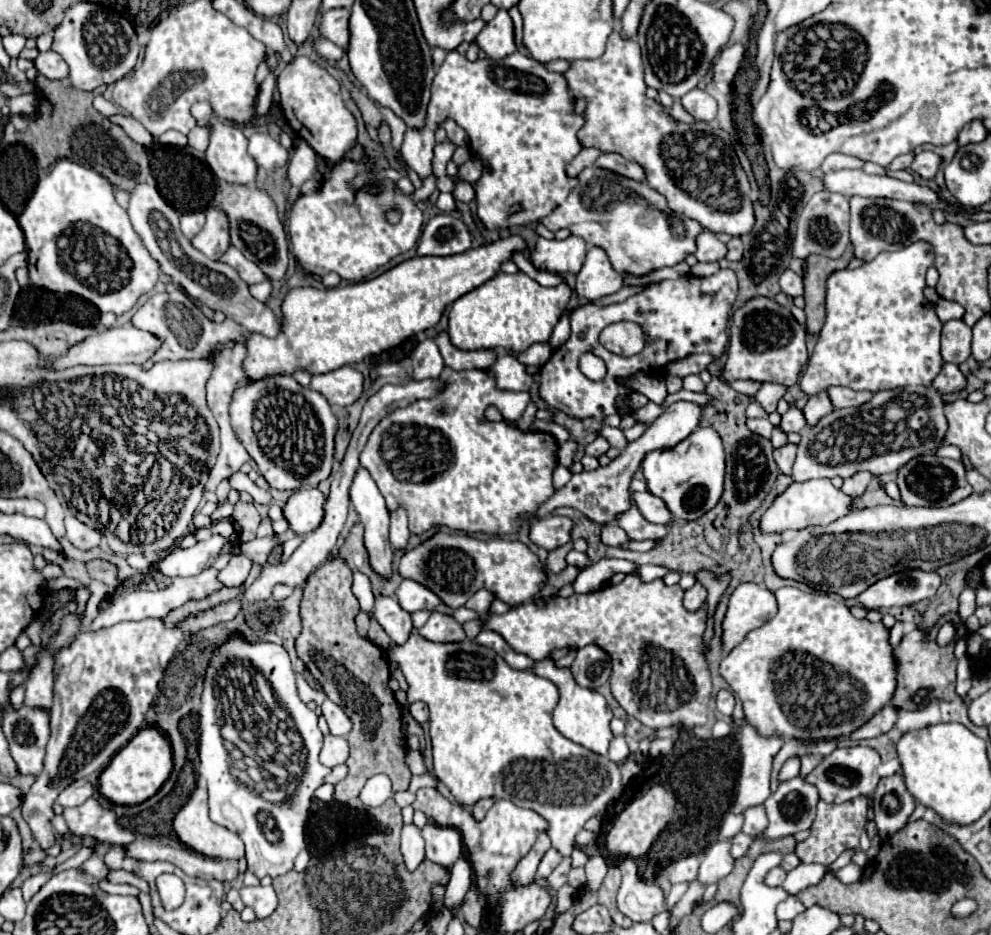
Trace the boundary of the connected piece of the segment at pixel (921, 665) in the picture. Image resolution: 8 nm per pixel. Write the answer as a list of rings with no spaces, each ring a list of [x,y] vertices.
[[[949,613],[940,619],[940,623],[930,631],[926,643],[922,643],[922,633],[918,629],[904,635],[898,647],[894,647],[892,655],[896,659],[896,693],[892,697],[892,707],[898,711],[914,711],[926,705],[930,699],[952,699],[954,683],[956,683],[956,657],[954,643],[940,647],[936,643],[940,627],[947,621],[958,625],[958,613]]]

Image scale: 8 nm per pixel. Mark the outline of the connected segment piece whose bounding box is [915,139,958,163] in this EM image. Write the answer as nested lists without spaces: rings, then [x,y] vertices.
[[[956,139],[951,144],[948,144],[946,146],[940,146],[940,147],[933,146],[931,144],[924,144],[923,146],[916,148],[915,153],[922,151],[922,149],[933,150],[935,153],[940,155],[940,157],[944,161],[946,161],[946,163],[949,163],[953,159],[956,151],[958,150],[958,142]]]

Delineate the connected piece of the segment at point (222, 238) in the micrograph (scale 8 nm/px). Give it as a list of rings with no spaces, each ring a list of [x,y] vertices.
[[[208,209],[204,229],[192,239],[192,247],[202,251],[210,259],[220,259],[230,247],[228,235],[228,219],[224,219],[224,211]]]

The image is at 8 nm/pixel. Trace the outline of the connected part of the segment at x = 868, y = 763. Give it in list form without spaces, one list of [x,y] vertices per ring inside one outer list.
[[[844,747],[836,749],[828,757],[820,761],[820,765],[804,777],[806,783],[812,783],[818,789],[818,795],[826,803],[844,803],[848,799],[854,799],[858,795],[870,795],[878,781],[878,765],[880,765],[880,755],[872,747]]]

